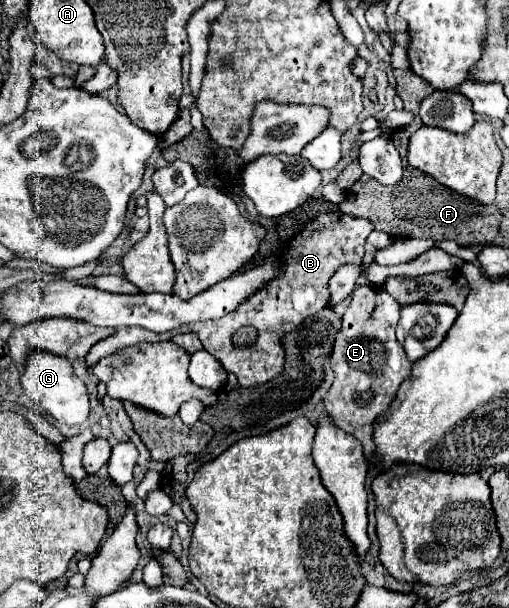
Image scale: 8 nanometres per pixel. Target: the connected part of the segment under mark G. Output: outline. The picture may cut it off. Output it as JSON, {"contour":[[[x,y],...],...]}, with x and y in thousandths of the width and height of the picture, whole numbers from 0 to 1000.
{"contour":[[[65,579],[41,612],[41,638],[45,645],[77,661],[108,691],[120,697],[163,697],[175,684],[175,655],[167,632],[147,618],[143,602],[124,586],[104,586],[96,579]]]}

